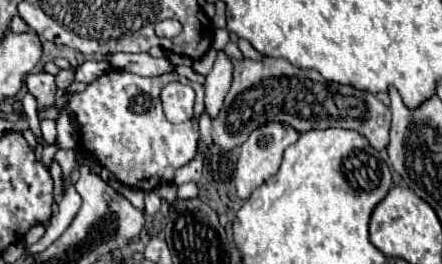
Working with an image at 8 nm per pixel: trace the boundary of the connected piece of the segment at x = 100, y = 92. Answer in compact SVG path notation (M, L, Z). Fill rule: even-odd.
M111 70L89 84L87 90L73 94L67 108L81 124L79 140L83 148L93 150L97 162L109 168L121 184L149 192L161 182L171 182L173 172L195 156L199 142L199 116L205 110L203 98L203 86L189 82L179 74L169 74L167 78L143 78L123 70ZM173 80L189 84L195 90L197 98L193 120L171 124L165 118L161 108L161 88Z

